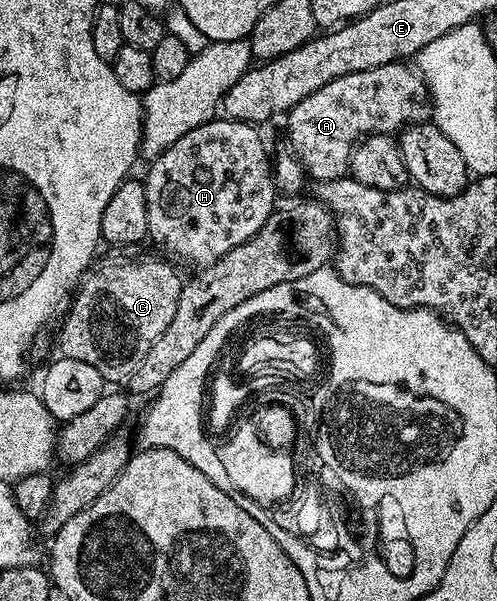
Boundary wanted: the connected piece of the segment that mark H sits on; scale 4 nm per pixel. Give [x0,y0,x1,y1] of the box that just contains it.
[143,119,277,270]

